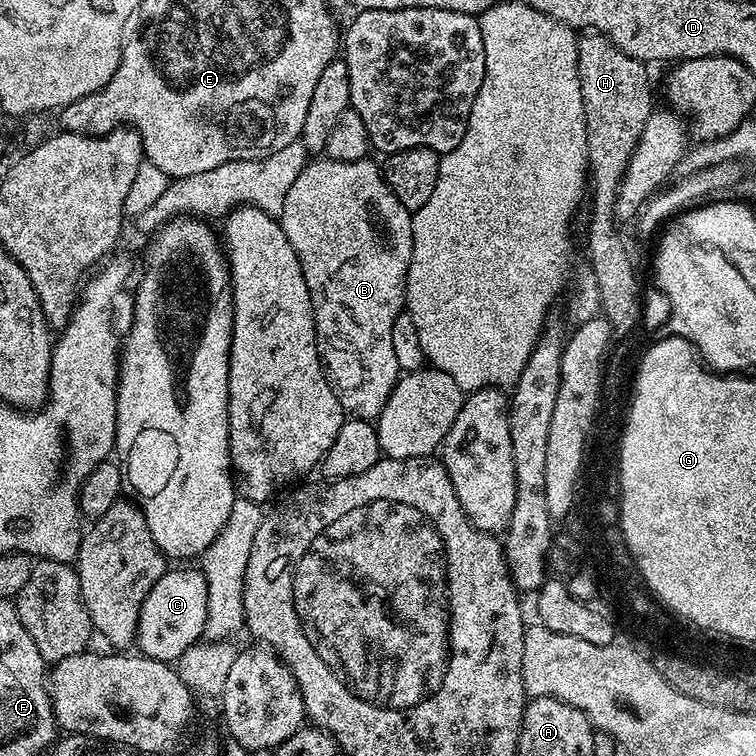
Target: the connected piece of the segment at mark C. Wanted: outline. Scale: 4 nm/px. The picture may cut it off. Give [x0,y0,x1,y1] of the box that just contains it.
[136,566,208,662]

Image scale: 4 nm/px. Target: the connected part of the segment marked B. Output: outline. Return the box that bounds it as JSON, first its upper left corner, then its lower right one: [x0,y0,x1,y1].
[278,158,414,421]

